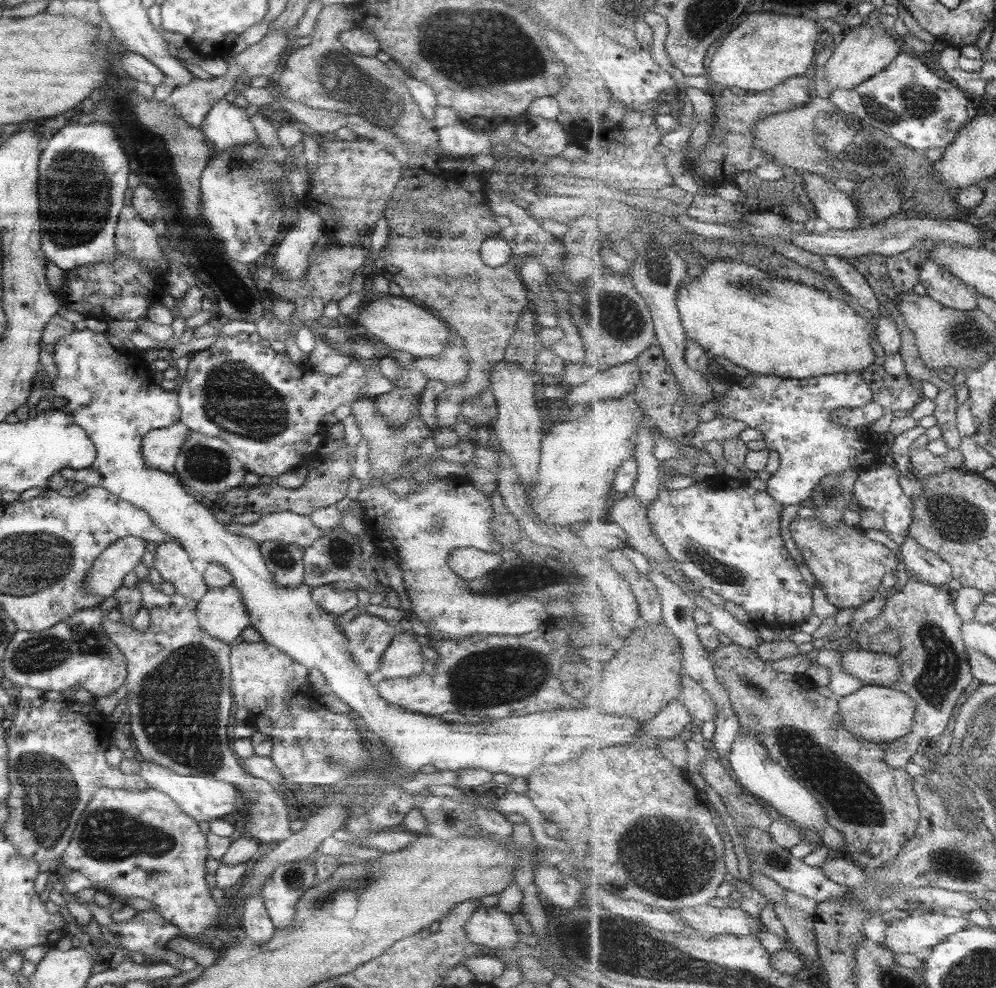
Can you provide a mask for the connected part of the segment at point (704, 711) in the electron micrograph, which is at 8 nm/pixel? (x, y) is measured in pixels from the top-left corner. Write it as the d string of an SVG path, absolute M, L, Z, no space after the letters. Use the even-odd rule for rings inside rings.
M685 672L682 675L682 683L684 689L680 699L689 709L691 716L701 722L714 721L719 715L719 708L711 693L702 684L687 676Z

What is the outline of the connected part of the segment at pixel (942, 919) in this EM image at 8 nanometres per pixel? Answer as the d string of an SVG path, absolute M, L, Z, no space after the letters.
M955 910L943 911L943 914L937 911L909 914L887 925L885 940L881 943L894 954L915 954L927 946L936 947L950 935L971 926L967 917L968 913Z

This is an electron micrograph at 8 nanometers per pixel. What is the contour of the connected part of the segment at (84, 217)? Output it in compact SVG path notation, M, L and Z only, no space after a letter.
M71 124L41 145L38 173L40 251L62 271L114 259L114 228L127 190L128 162L116 132L107 124Z

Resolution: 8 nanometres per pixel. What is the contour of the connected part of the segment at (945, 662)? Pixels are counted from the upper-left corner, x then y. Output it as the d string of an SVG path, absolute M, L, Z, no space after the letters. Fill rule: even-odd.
M909 575L909 580L899 593L891 592L887 598L881 614L866 622L861 628L870 635L878 635L881 631L897 629L902 634L901 653L897 655L897 660L901 662L903 676L891 687L906 692L912 696L918 704L918 712L915 717L913 732L899 740L888 744L886 749L886 761L893 767L902 769L907 766L913 758L915 752L921 752L925 745L933 736L942 736L951 722L955 706L961 702L961 694L965 690L972 690L978 683L971 669L970 654L966 648L966 643L962 639L963 620L957 614L955 593L950 592L946 587L937 587L919 580L917 576Z

